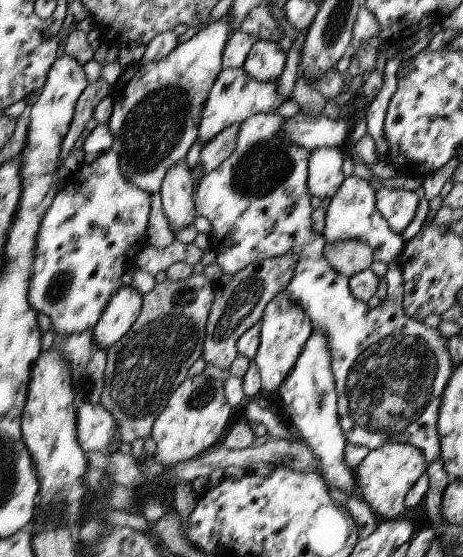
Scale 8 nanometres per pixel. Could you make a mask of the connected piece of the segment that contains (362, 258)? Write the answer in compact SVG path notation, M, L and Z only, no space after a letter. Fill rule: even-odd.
M359 239L326 243L325 255L334 271L348 279L369 269L374 261L373 249Z

